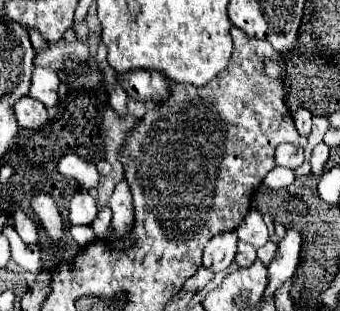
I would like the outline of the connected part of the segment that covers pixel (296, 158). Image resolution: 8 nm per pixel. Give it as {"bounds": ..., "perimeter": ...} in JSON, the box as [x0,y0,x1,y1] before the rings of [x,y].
{"bounds":[276,144,304,168],"perimeter":[[[280,144],[276,148],[276,164],[286,168],[298,168],[304,162],[304,150],[296,144]]]}

